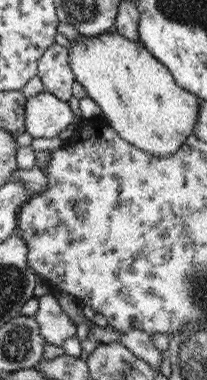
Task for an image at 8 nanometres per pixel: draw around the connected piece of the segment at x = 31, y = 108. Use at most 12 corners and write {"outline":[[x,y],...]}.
{"outline":[[42,91],[26,98],[26,132],[53,138],[76,123],[67,101]]}

